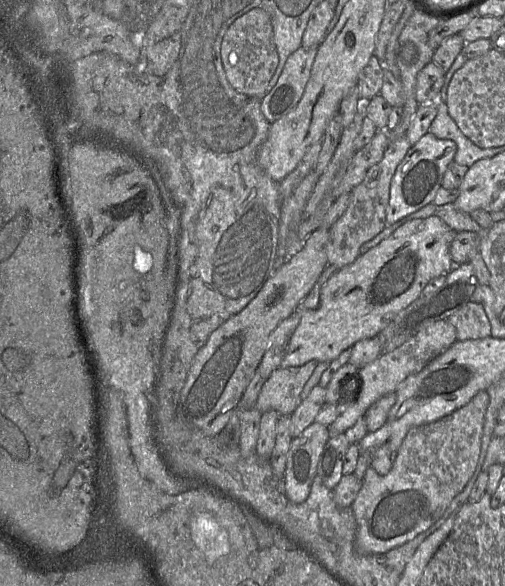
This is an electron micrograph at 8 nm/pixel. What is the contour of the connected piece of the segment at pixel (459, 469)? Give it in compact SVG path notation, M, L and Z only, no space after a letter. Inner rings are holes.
M481 391L477 395L475 395L465 406L455 410L441 420L436 421L434 423L411 428L407 432L404 440L402 441L399 449L397 450L392 467L389 473L387 473L386 475L381 476L377 474L371 466L368 467L362 478L361 489L359 490L354 502L350 506L357 523L357 531L355 536L355 552L357 554L374 555L386 553L396 547L399 547L413 540L418 534L426 531L434 522L436 522L443 515L453 498L463 490L468 480L475 473L477 463L479 462L479 458L481 455L481 449L483 447L484 419L488 402L489 397L487 392Z

